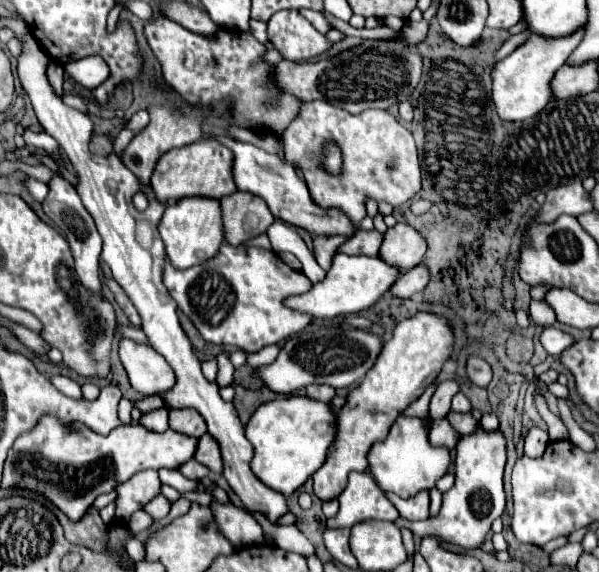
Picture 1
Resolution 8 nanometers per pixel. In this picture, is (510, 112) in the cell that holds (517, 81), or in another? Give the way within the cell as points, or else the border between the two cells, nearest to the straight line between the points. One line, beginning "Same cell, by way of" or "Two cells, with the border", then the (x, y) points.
Same cell, by way of (512, 98)

